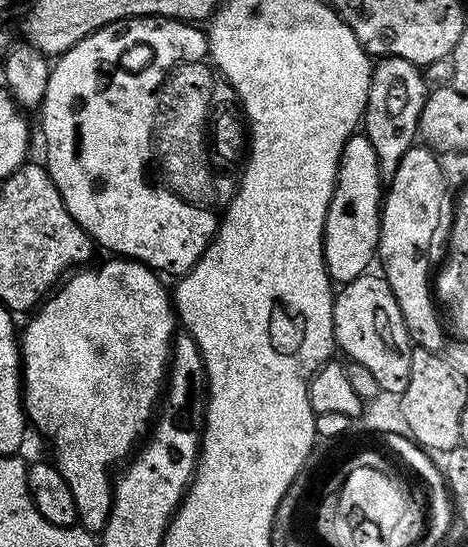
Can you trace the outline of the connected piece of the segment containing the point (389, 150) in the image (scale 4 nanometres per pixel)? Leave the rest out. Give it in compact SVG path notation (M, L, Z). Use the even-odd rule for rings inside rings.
M385 55L378 61L381 62L373 65L373 74L369 80L363 132L371 147L375 147L381 180L388 183L393 180L399 167L399 159L403 159L403 155L418 140L427 88L425 89L425 81L421 78L422 70L407 59Z

